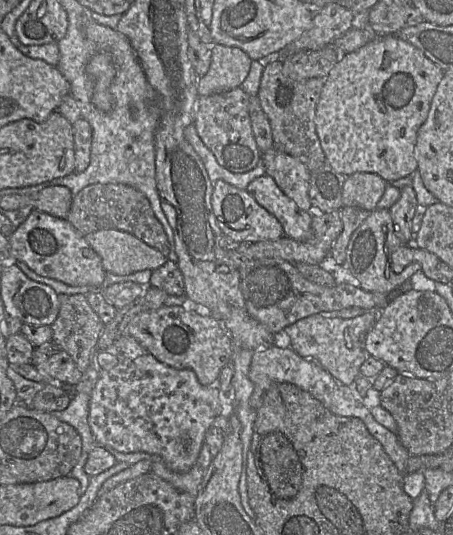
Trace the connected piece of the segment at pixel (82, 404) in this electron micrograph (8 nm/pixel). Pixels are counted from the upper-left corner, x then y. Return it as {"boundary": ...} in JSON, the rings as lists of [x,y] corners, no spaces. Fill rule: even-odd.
{"boundary":[[[98,356],[92,357],[92,365],[85,372],[82,380],[77,384],[77,392],[71,396],[68,407],[63,411],[51,412],[60,421],[63,421],[74,427],[82,441],[81,456],[70,472],[71,477],[76,478],[80,483],[79,494],[82,495],[88,488],[89,478],[84,471],[84,466],[92,448],[97,445],[94,436],[88,424],[90,395],[98,377]]]}

